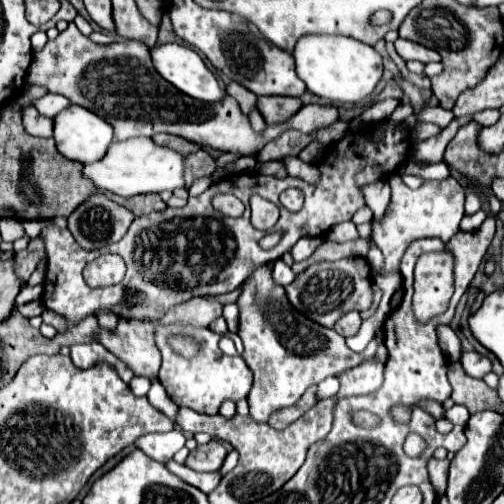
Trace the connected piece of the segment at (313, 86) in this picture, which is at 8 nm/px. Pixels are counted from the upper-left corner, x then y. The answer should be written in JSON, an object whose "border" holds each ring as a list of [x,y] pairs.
{"border":[[[304,36],[294,50],[296,74],[306,88],[330,102],[360,102],[368,98],[382,78],[382,56],[368,44],[348,36]]]}

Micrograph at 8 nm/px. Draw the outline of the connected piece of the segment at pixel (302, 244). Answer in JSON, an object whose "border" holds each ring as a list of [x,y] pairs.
{"border":[[[304,236],[300,238],[294,246],[292,246],[290,254],[292,254],[292,258],[294,258],[294,256],[310,256],[310,254],[313,254],[314,250],[316,250],[321,242],[321,238]]]}

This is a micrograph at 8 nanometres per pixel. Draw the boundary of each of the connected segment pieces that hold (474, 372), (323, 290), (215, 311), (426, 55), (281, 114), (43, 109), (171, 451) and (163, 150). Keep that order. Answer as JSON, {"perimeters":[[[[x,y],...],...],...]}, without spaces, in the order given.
{"perimeters":[[[[464,352],[462,354],[462,366],[468,376],[472,378],[484,378],[488,372],[492,372],[490,358],[478,354],[478,352]]],[[[358,256],[336,260],[336,262],[320,262],[304,270],[296,276],[292,284],[286,286],[286,296],[296,310],[310,316],[314,322],[332,328],[334,322],[350,310],[362,312],[372,304],[372,290],[370,290],[370,270],[366,262]]],[[[192,298],[184,304],[178,304],[174,306],[164,318],[162,322],[164,324],[170,324],[170,322],[190,322],[190,324],[196,324],[196,326],[210,326],[216,318],[222,316],[222,304],[214,298]]],[[[398,38],[394,42],[394,46],[396,46],[396,52],[404,60],[418,60],[418,62],[424,62],[424,64],[428,64],[428,62],[440,62],[440,54],[436,50],[430,50],[430,48],[426,48],[422,44],[416,44],[412,40]]],[[[260,96],[256,106],[264,116],[266,124],[278,124],[288,120],[290,114],[296,114],[302,108],[302,102],[300,98],[288,98],[288,96]]],[[[46,94],[44,98],[32,102],[32,106],[36,106],[38,112],[42,116],[48,116],[48,118],[54,118],[56,114],[60,114],[60,110],[64,110],[68,104],[70,104],[68,98],[58,96],[58,94]]],[[[170,430],[164,434],[146,434],[140,440],[136,440],[136,446],[152,460],[166,464],[184,446],[184,442],[186,436],[180,430]]],[[[130,138],[124,142],[112,142],[106,156],[98,162],[92,164],[84,164],[84,176],[90,178],[98,188],[110,190],[112,194],[130,198],[136,194],[160,194],[164,190],[174,192],[176,188],[184,188],[184,156],[176,150],[170,150],[166,146],[158,146],[156,142],[152,142],[152,138]]]]}

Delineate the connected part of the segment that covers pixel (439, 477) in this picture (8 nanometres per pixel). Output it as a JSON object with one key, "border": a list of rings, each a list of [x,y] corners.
{"border":[[[432,458],[428,464],[430,482],[432,482],[438,496],[442,496],[446,492],[449,466],[450,461],[447,459],[436,460],[436,458]]]}

